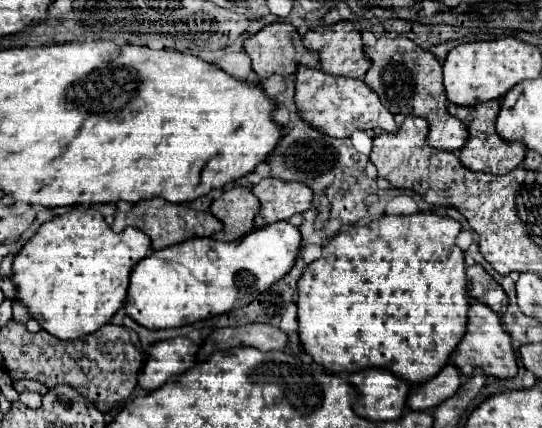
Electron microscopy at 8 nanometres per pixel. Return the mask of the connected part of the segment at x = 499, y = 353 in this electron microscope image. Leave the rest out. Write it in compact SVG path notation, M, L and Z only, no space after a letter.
M476 300L470 302L466 334L460 340L460 344L456 346L456 350L452 352L452 360L472 360L474 368L482 368L482 372L486 376L494 376L494 378L500 378L500 380L514 378L516 370L518 370L518 366L516 366L516 354L512 350L510 336L502 330L498 314L492 312L488 306L476 302Z

